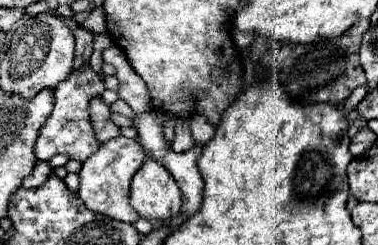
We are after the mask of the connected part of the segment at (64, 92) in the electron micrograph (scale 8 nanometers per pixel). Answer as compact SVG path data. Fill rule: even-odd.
M90 65L80 67L78 71L72 71L70 77L56 87L56 103L54 111L50 113L48 121L42 125L42 131L38 135L36 143L36 155L40 161L48 161L50 157L62 153L76 161L86 161L94 151L98 151L100 143L94 137L94 129L90 125L90 101L94 97L100 97L104 91L102 79L90 69Z

